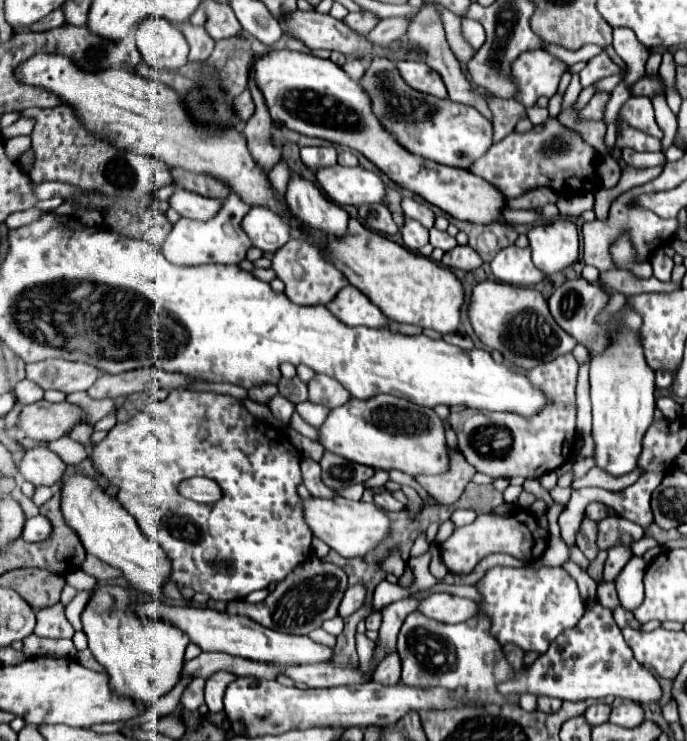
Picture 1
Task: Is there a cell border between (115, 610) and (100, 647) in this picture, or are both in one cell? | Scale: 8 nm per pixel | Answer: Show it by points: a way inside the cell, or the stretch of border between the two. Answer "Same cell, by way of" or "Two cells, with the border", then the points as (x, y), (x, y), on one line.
Same cell, by way of (105, 633), (98, 643)

